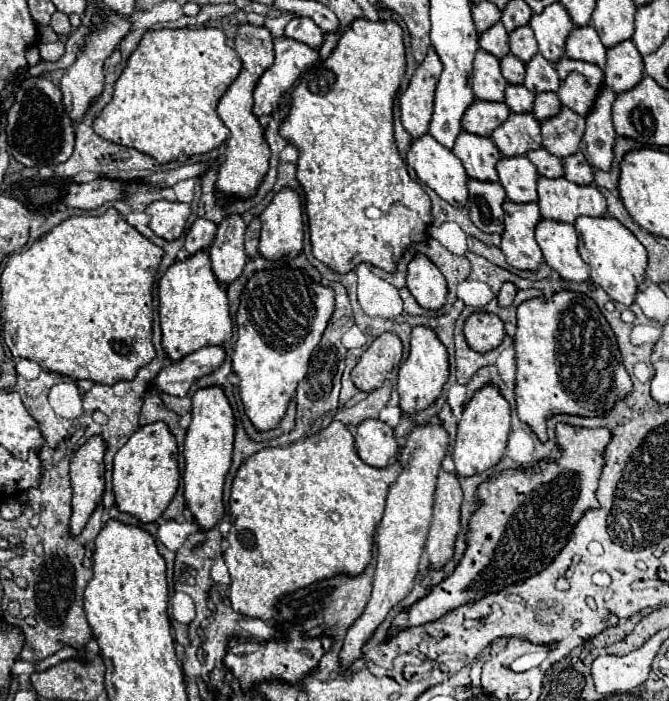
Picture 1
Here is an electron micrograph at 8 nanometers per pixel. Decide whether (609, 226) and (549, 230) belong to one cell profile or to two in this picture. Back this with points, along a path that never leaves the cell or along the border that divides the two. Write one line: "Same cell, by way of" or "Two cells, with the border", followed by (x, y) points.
Two cells, with the border (574, 224), (579, 234), (578, 250), (583, 261), (590, 267), (590, 278)

